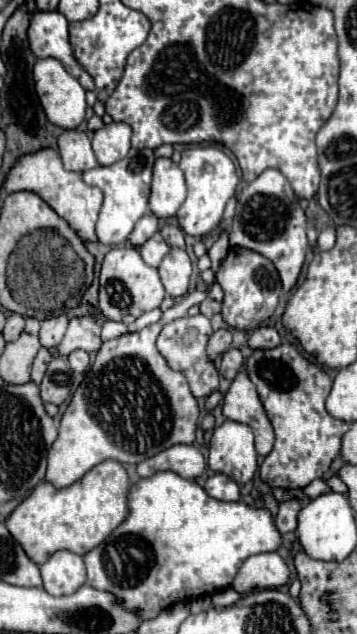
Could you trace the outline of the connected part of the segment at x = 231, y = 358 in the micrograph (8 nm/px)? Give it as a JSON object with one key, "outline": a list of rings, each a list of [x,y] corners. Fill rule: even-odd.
{"outline":[[[228,350],[222,354],[222,360],[220,360],[220,374],[228,380],[234,380],[234,376],[240,372],[244,364],[244,358],[240,354],[240,350]]]}

